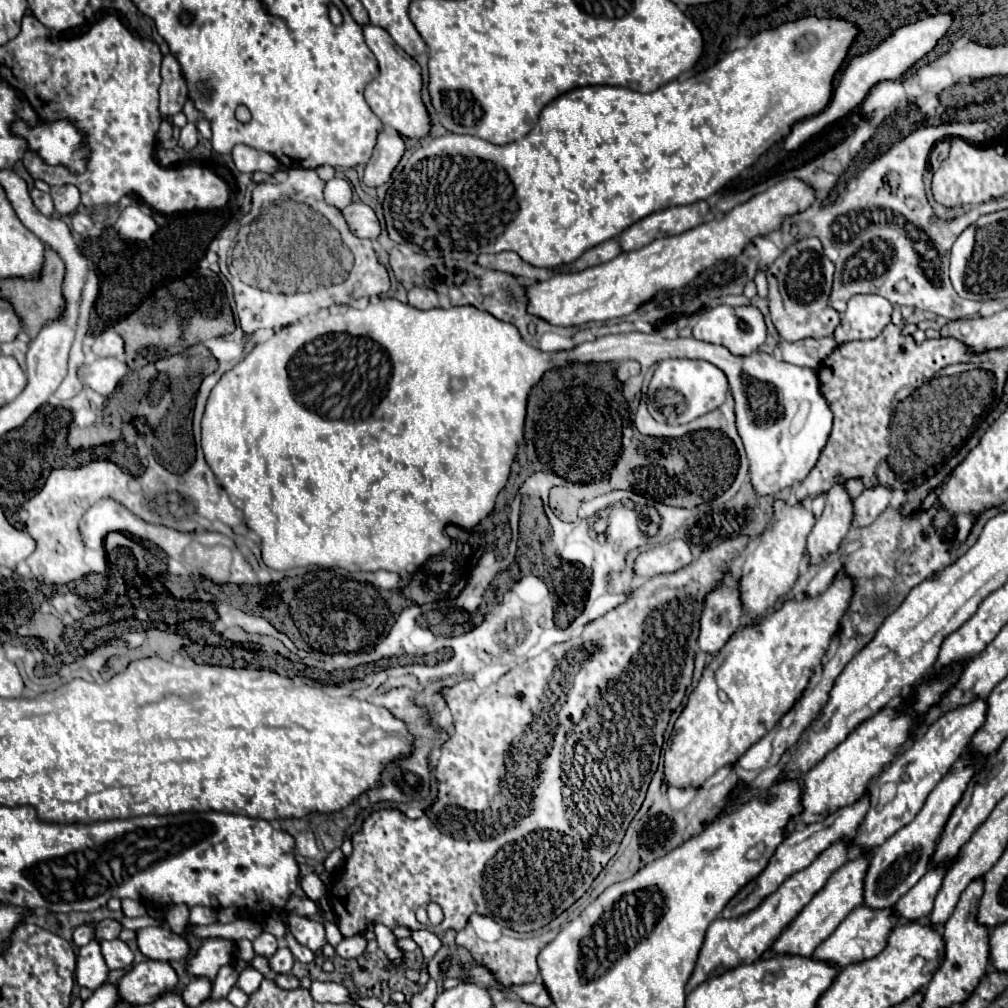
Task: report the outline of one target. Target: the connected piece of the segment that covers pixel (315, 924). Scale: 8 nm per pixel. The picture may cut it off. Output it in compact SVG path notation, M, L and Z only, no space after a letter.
M290 914L288 920L290 932L294 934L294 938L302 944L308 946L310 950L318 952L324 944L326 944L326 932L324 932L324 924L318 920L306 920L302 916Z

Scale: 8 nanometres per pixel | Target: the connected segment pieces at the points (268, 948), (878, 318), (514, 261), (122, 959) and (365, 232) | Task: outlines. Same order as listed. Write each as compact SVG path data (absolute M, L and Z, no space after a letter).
M262 932L262 934L254 940L254 952L256 952L258 956L270 958L276 950L278 950L278 940L276 940L270 932Z
M852 296L848 300L848 310L842 314L842 322L834 332L838 344L850 340L870 340L876 338L886 324L890 324L892 304L878 296Z
M498 252L498 254L480 254L476 260L482 268L492 268L500 272L508 272L514 276L524 276L532 282L546 280L546 274L552 274L552 270L536 268L528 262L524 262L516 252Z
M118 938L110 940L110 942L104 940L104 942L100 942L100 946L102 946L102 956L104 956L110 970L132 966L134 954L122 940L118 940Z
M352 202L350 206L346 206L342 210L342 214L344 214L344 218L346 218L346 222L348 222L354 236L370 238L370 240L378 238L380 224L378 224L378 218L376 218L374 210L368 204Z

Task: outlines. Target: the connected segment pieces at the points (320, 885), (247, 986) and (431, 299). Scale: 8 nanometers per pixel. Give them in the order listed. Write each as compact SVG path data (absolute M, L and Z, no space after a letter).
M312 872L308 876L302 876L300 878L300 886L304 888L304 892L306 892L306 896L310 900L318 900L318 898L322 898L326 894L324 882L320 880L320 874L318 872Z
M248 966L248 968L244 968L244 970L240 972L236 986L238 986L242 992L246 992L246 994L250 996L250 994L254 994L254 992L260 988L262 980L264 980L264 974L262 974L260 970Z
M412 288L408 292L408 304L420 310L430 310L430 308L438 308L440 300L438 294L430 288Z

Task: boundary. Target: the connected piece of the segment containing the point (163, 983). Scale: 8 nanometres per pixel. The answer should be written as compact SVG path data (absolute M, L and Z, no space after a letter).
M144 960L118 980L120 996L130 1004L148 1004L176 986L176 972L168 962Z

